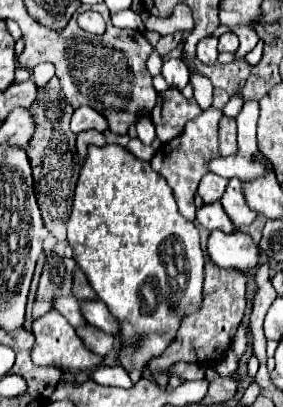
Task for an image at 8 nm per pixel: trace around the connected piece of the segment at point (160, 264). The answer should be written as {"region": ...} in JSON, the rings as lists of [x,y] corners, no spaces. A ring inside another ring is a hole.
{"region":[[[107,144],[103,148],[89,146],[89,156],[81,168],[73,210],[67,222],[67,240],[73,248],[73,260],[87,276],[97,298],[107,304],[121,326],[121,350],[117,360],[135,384],[143,376],[147,364],[155,356],[161,356],[173,342],[181,320],[193,314],[201,304],[205,254],[199,246],[199,232],[193,222],[181,216],[165,178],[157,176],[149,162],[139,162],[125,148]],[[179,274],[183,274],[183,288],[171,284],[171,278],[175,276],[177,280]]]}

